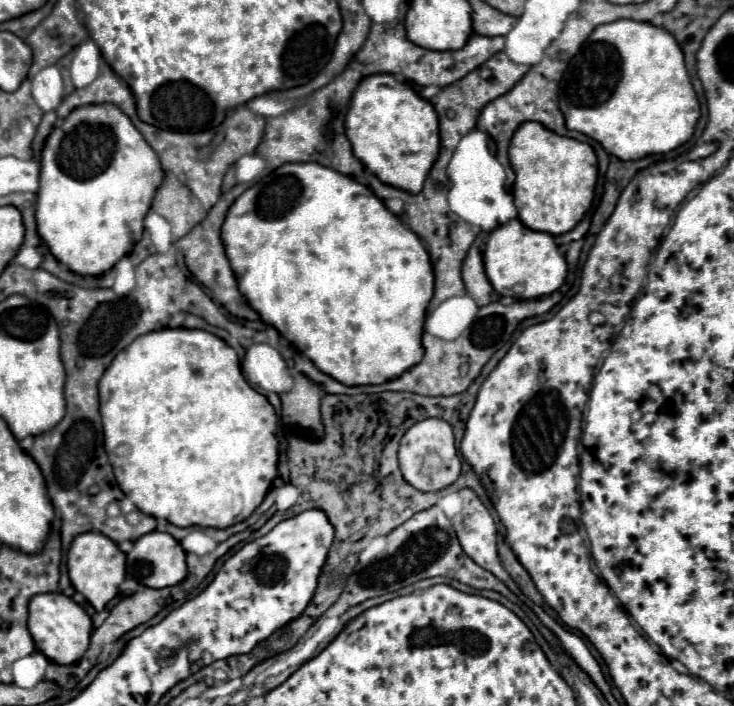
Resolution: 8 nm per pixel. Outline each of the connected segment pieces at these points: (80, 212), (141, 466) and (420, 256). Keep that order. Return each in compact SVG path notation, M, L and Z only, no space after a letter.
M88 104L76 108L68 118L58 120L44 140L40 154L40 188L36 194L38 236L48 244L52 256L74 274L100 276L130 254L134 244L142 238L144 216L162 180L160 158L118 106Z
M162 328L148 332L144 336L138 336L128 348L124 348L112 364L106 368L100 384L100 414L102 414L102 426L104 426L104 448L108 454L108 460L114 468L114 476L122 492L144 512L154 518L166 518L174 526L210 526L210 528L228 528L236 522L246 520L264 500L264 496L271 489L273 480L278 476L278 438L276 438L276 426L278 418L272 408L272 404L252 390L242 376L240 360L234 348L230 348L224 340L218 336L204 332L204 330L190 330L190 328Z
M288 162L264 178L260 178L254 186L250 186L228 210L224 226L222 226L222 244L226 250L226 258L234 270L238 290L246 296L250 306L260 314L260 318L274 326L298 352L314 362L314 366L332 376L334 380L346 386L364 386L364 384L382 384L386 380L398 378L402 372L418 364L422 360L422 320L426 314L426 306L434 292L434 270L430 264L430 256L422 244L422 240L406 228L386 206L380 198L372 194L372 190L350 176L344 176L332 168L326 168L316 162Z

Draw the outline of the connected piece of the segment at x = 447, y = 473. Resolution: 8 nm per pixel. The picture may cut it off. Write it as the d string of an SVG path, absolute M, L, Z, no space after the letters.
M426 418L410 426L400 440L398 460L404 480L422 492L438 492L454 484L460 476L460 466L462 466L456 452L452 428L442 418Z

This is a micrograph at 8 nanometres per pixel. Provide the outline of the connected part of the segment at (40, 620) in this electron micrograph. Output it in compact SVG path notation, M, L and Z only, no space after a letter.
M50 592L50 594L36 594L30 600L30 616L28 616L28 630L34 638L36 648L50 658L56 664L74 664L78 662L88 646L90 646L90 634L92 634L92 620L90 616L68 596L62 592Z

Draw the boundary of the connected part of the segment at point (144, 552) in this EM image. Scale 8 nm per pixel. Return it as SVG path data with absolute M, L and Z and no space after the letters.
M154 530L154 532L148 532L134 542L132 552L126 556L126 572L132 580L136 580L138 584L144 584L148 588L176 586L186 578L186 572L188 572L186 552L174 536Z

